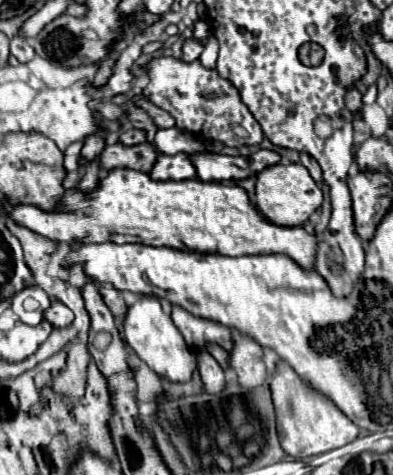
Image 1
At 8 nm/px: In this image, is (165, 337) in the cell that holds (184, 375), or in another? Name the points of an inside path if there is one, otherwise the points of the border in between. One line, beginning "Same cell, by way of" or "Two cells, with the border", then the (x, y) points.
Same cell, by way of (176, 356)

